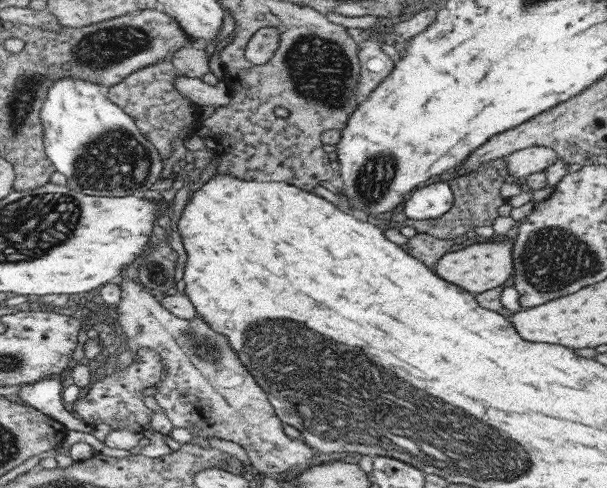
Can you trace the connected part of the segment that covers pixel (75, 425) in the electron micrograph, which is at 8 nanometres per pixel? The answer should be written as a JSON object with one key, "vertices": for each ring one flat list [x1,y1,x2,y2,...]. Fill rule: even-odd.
{"vertices":[[56,376,56,378,42,380,34,384,23,385,17,394,17,399,24,404,32,405,50,417,54,417,69,430,90,434,93,428,84,419,64,408,62,392,64,392,64,384,62,384,62,379]]}

